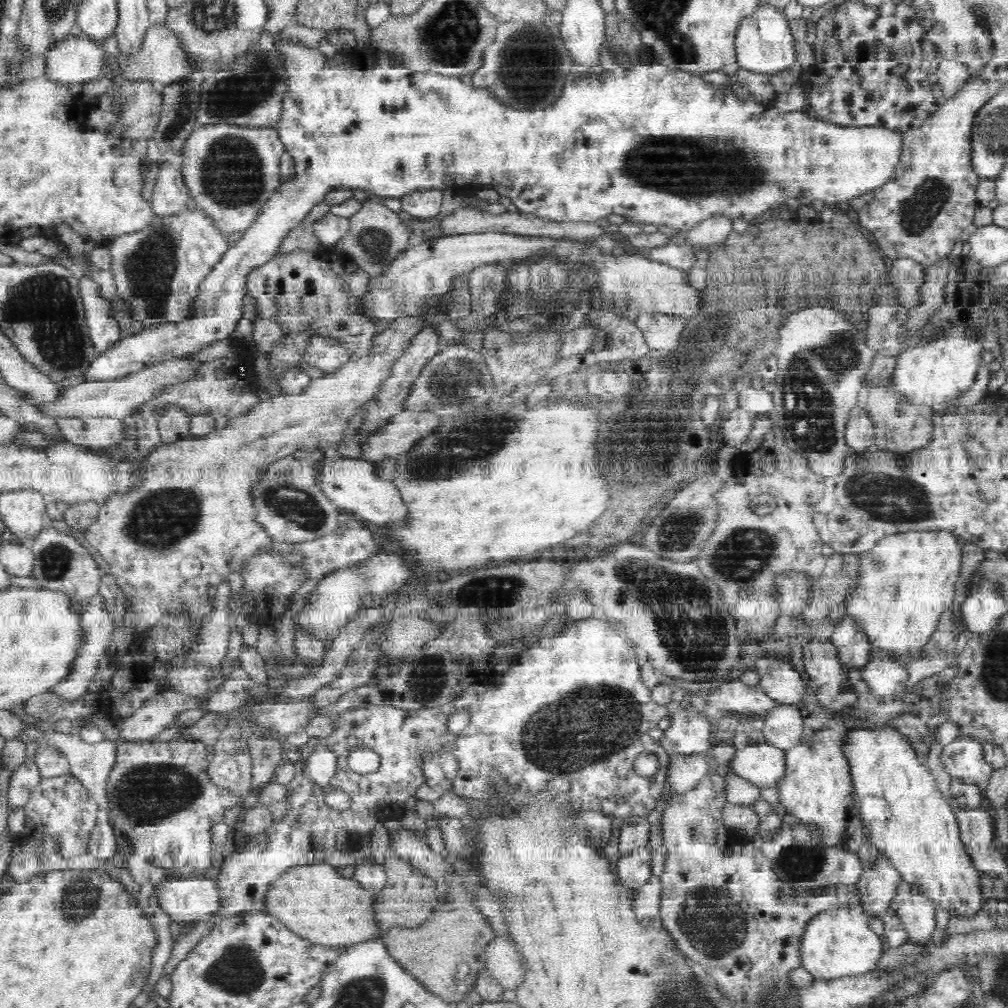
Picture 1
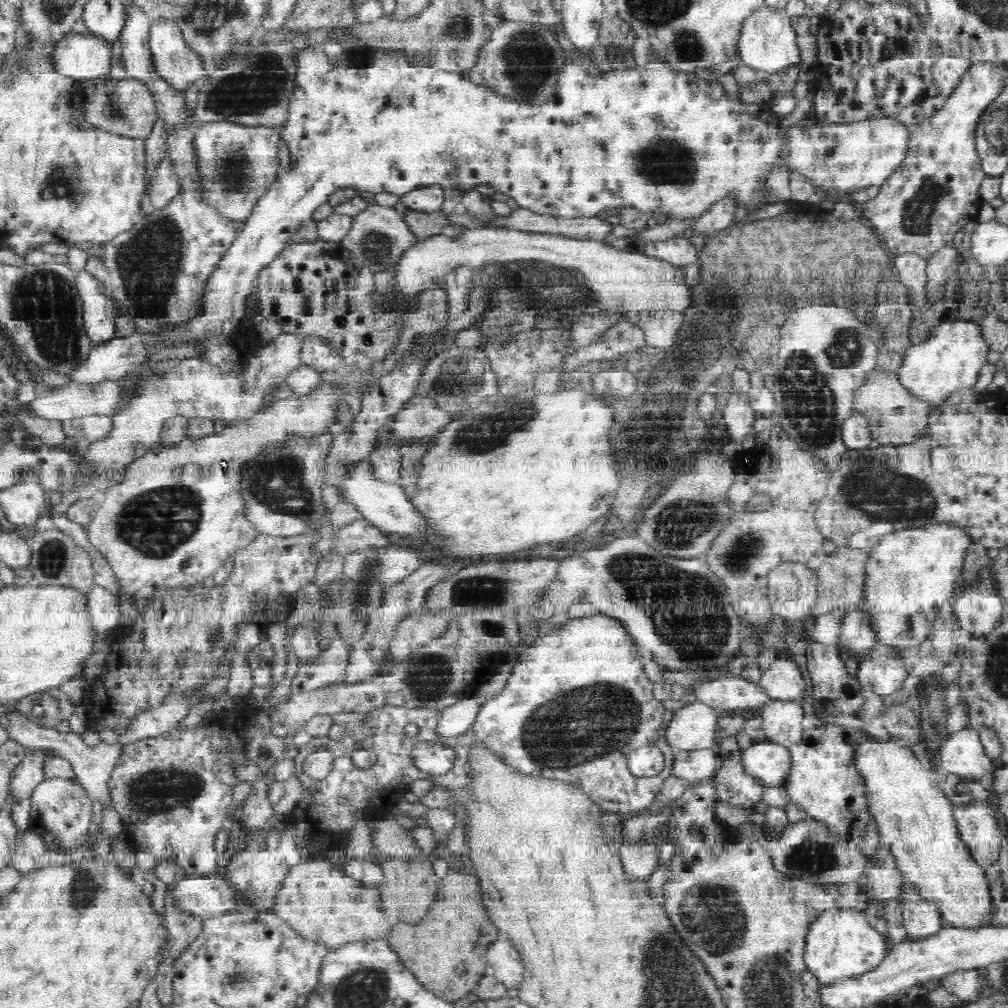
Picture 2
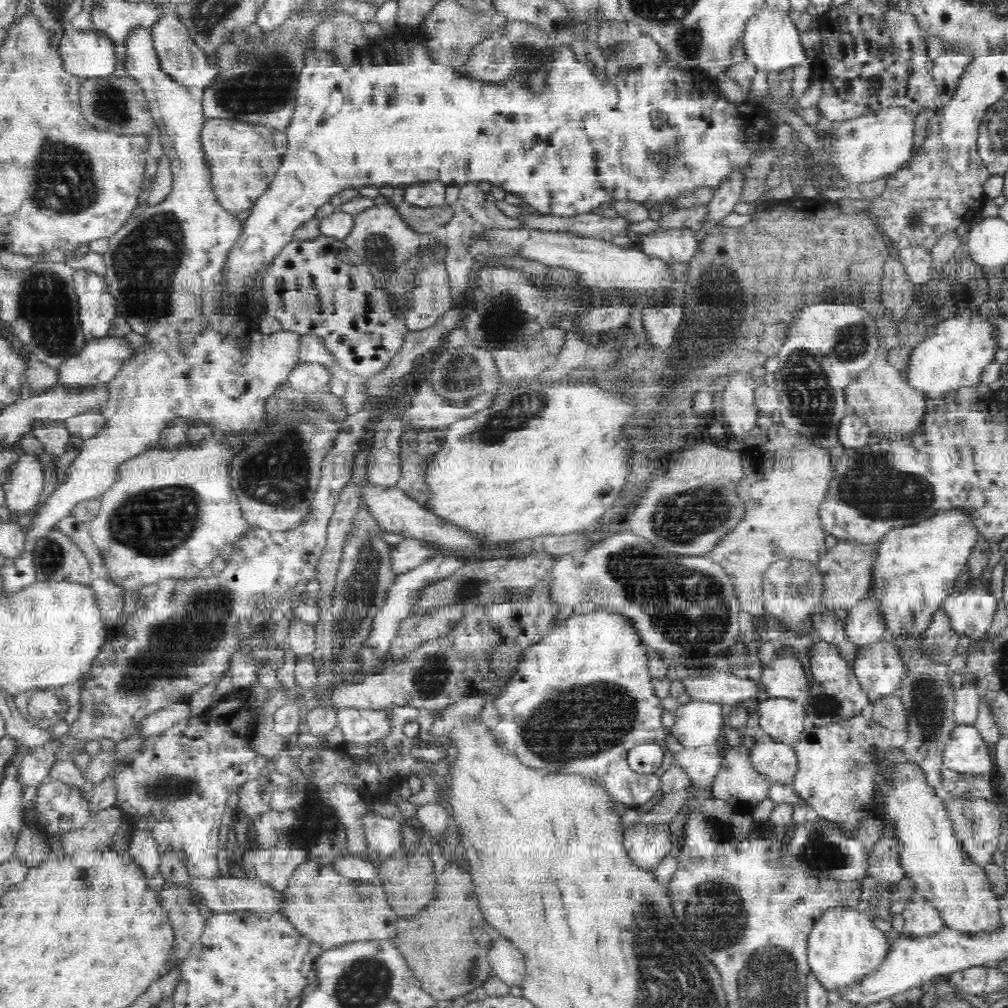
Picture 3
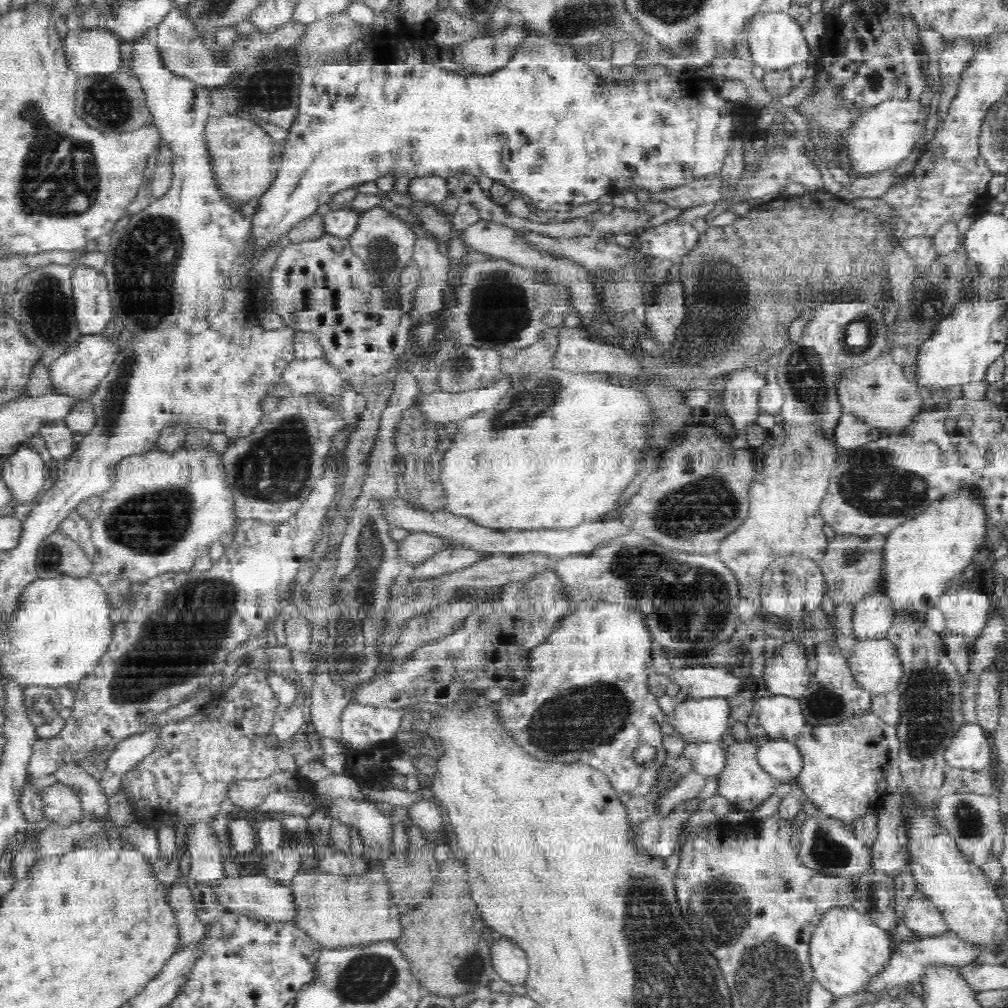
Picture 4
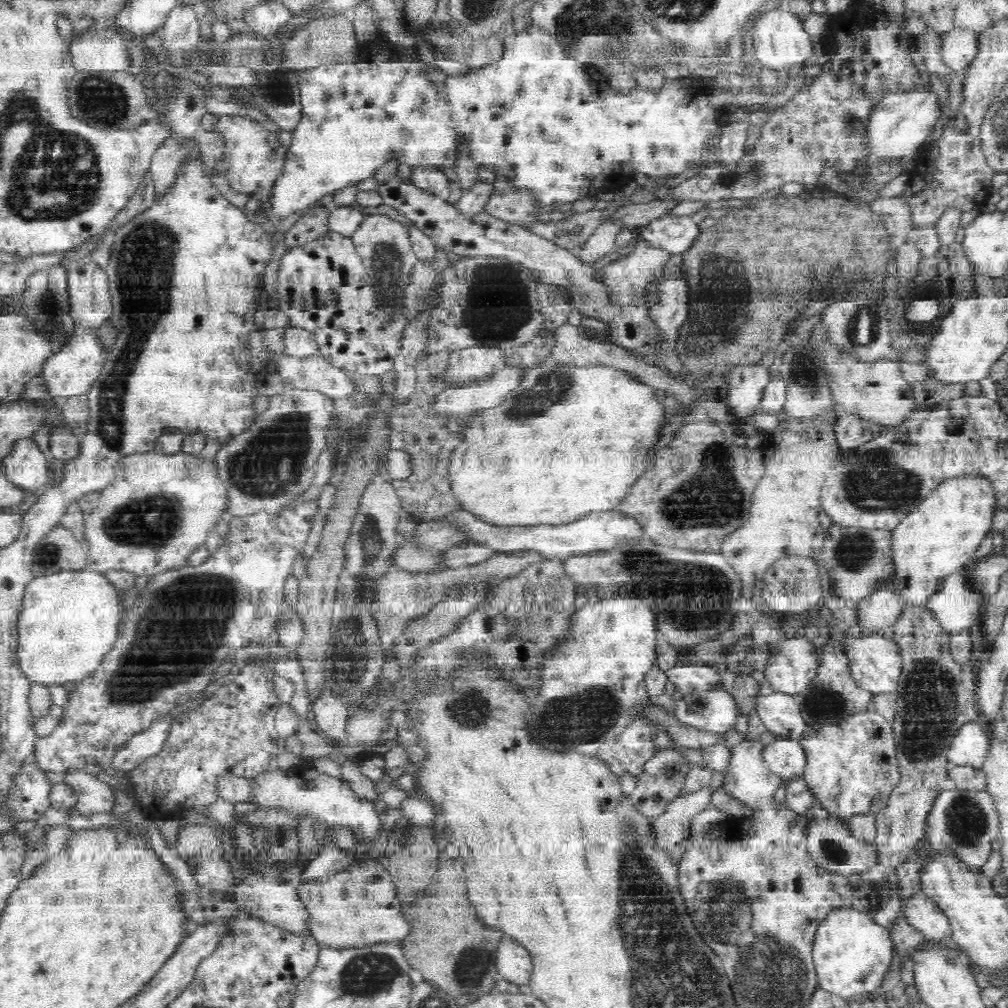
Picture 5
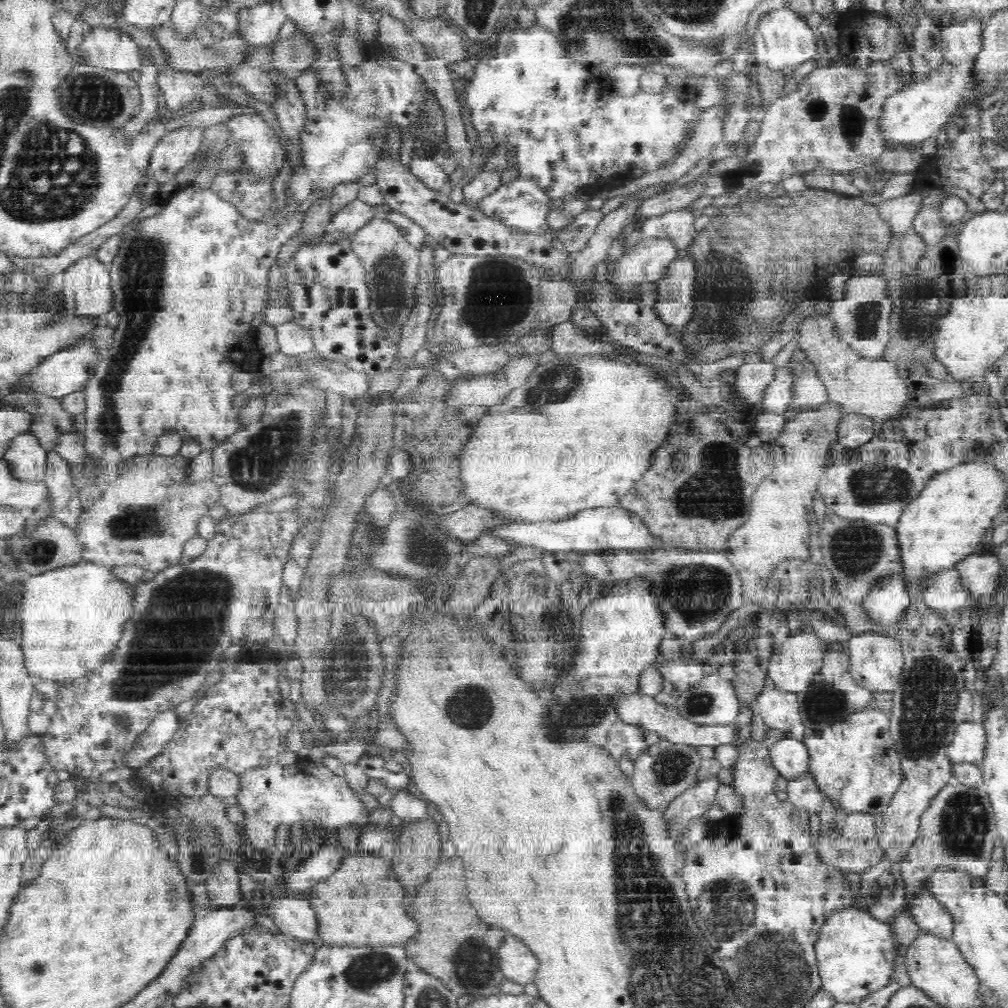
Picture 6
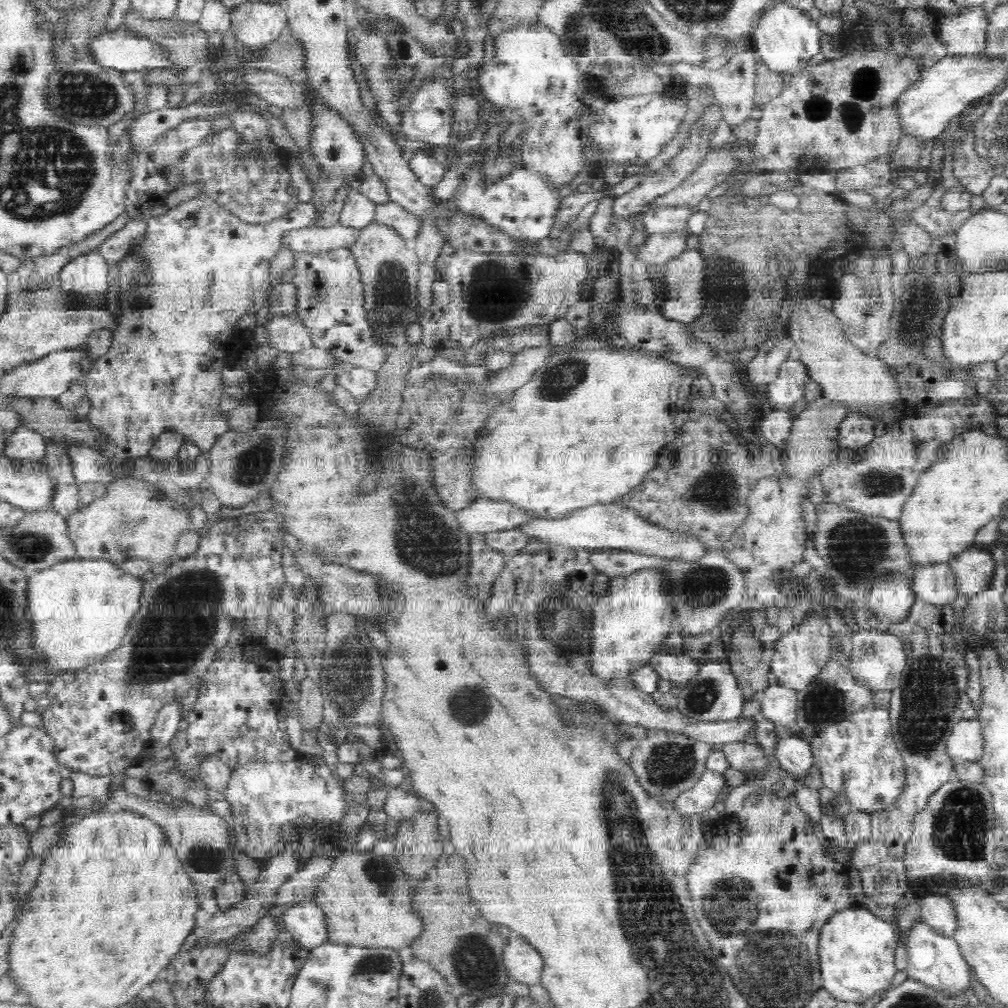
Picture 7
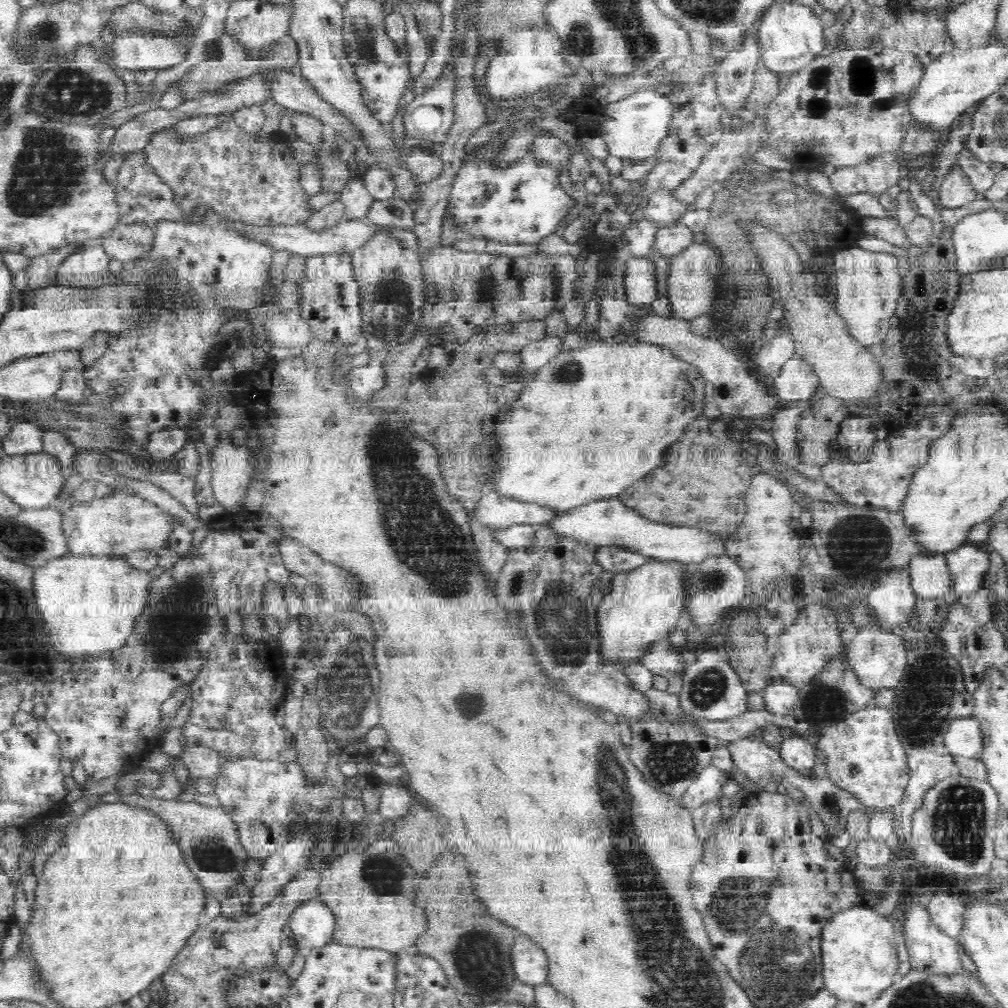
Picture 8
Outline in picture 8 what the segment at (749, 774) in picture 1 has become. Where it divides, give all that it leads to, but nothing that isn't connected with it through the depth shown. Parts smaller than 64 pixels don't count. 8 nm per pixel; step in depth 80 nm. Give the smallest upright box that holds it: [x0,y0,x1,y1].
[779,734,816,777]

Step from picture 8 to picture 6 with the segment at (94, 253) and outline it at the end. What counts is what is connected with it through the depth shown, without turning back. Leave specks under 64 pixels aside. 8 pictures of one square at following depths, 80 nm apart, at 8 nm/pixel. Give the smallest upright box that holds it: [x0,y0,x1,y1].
[61,254,111,314]

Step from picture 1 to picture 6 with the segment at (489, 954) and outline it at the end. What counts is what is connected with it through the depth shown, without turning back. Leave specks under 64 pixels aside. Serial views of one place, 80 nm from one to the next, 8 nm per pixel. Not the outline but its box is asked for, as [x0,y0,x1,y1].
[499,938,540,985]

